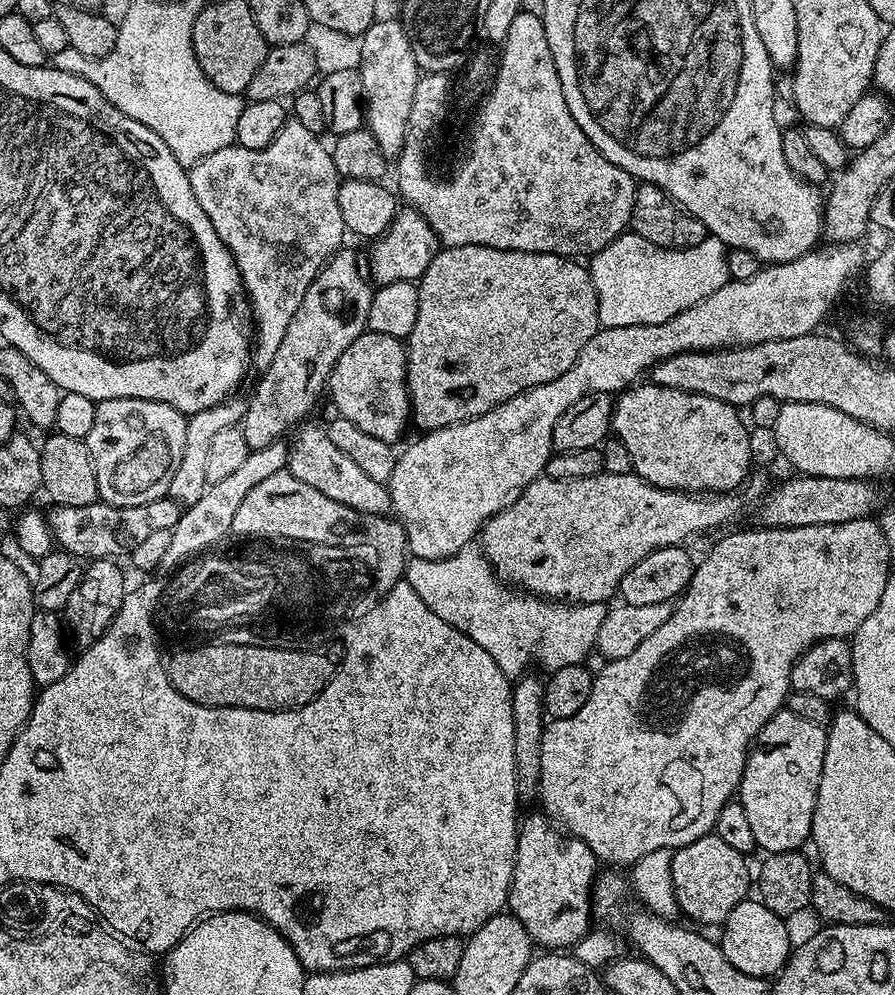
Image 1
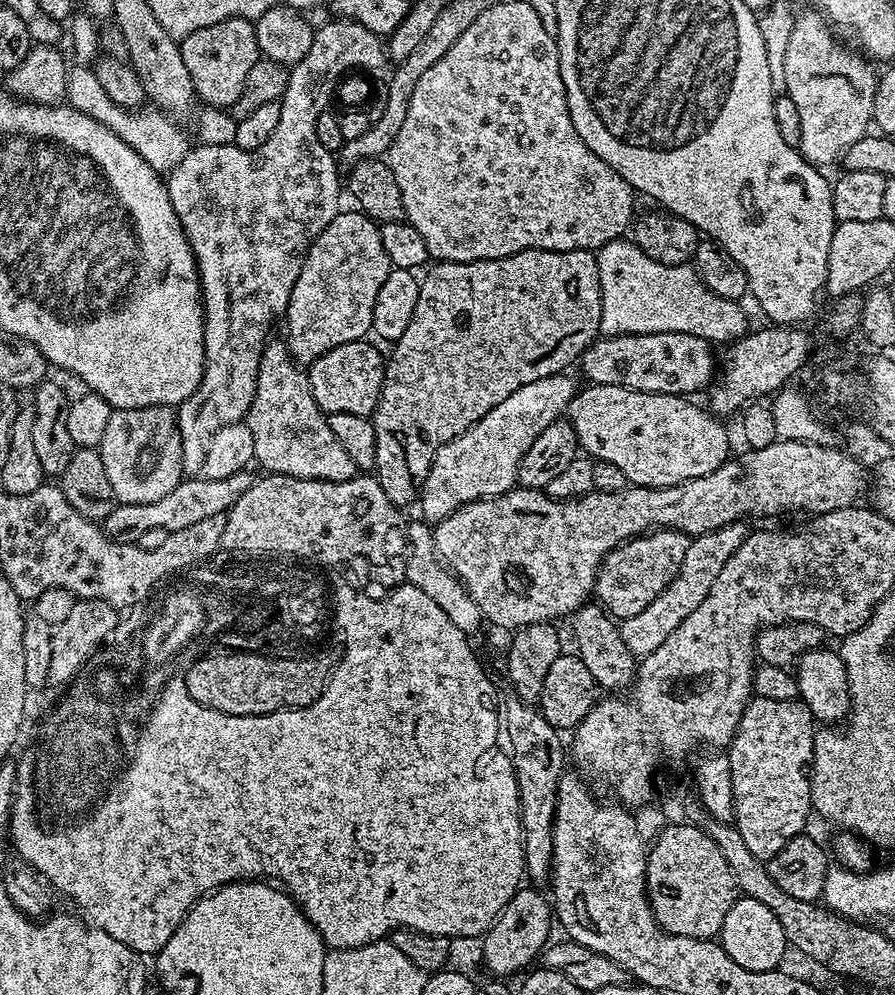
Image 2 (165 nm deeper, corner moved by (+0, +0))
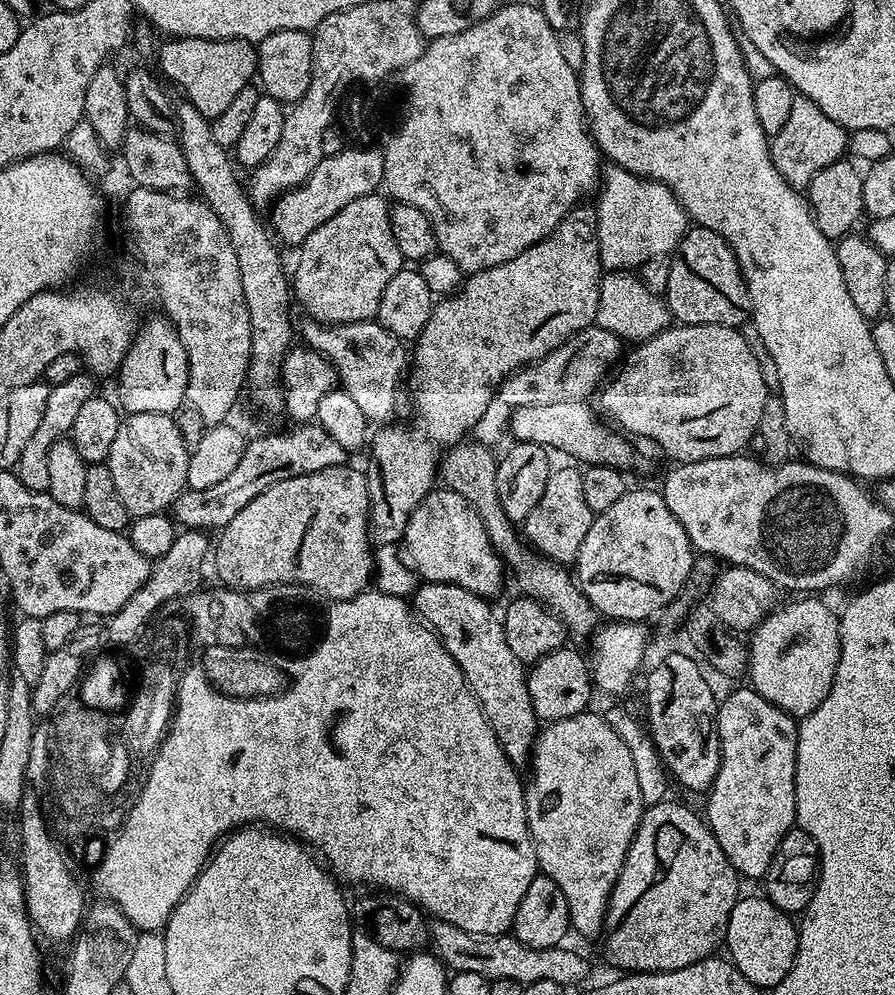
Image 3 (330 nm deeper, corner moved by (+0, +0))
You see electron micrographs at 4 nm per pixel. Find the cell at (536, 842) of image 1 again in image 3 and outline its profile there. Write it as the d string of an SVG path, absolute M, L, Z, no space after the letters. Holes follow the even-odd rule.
M424 582L417 587L414 593L415 615L439 636L446 646L450 658L454 658L454 662L458 662L470 690L478 698L494 734L500 739L506 758L516 769L524 770L529 767L532 751L536 747L538 737L538 721L534 702L530 702L528 674L525 664L518 658L514 658L514 654L510 651L510 645L506 643L503 619L488 604L491 603L485 597L470 594L470 590L462 590L462 586L457 584L429 584Z

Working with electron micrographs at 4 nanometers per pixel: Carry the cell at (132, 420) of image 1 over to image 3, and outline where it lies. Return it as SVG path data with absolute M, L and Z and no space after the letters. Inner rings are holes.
M130 412L121 419L118 435L114 437L114 446L106 461L110 474L114 474L114 487L122 497L122 506L126 506L129 517L146 514L167 513L175 505L179 496L188 488L186 470L188 469L189 441L184 441L178 425L166 412Z

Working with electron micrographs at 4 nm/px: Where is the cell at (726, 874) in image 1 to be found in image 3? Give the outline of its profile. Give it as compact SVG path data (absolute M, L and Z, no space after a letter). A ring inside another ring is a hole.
M665 798L657 804L650 804L645 807L638 830L632 839L630 850L624 859L622 870L616 879L616 885L612 891L612 896L608 899L608 914L604 917L604 931L602 941L604 940L604 956L616 968L624 968L625 973L633 972L669 972L670 970L682 970L694 962L702 962L713 955L716 947L724 944L724 935L726 926L730 922L730 910L734 910L738 897L741 895L738 874L734 866L726 858L722 846L718 846L718 838L708 829L705 817L700 816L692 808L687 808L684 804L679 804L673 798Z

